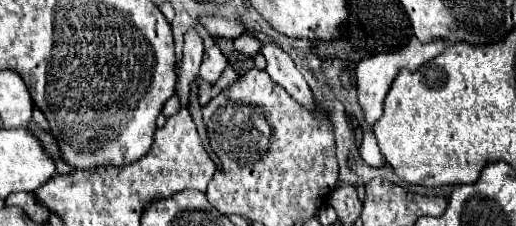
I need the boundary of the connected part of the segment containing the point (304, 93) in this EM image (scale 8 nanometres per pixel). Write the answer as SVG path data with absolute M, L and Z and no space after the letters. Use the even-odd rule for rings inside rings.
M264 43L262 55L266 57L266 63L268 63L266 65L266 73L274 81L278 81L308 111L318 111L314 95L312 95L312 91L310 91L304 75L296 69L292 57L286 51L282 51L280 47L270 45L270 43Z

